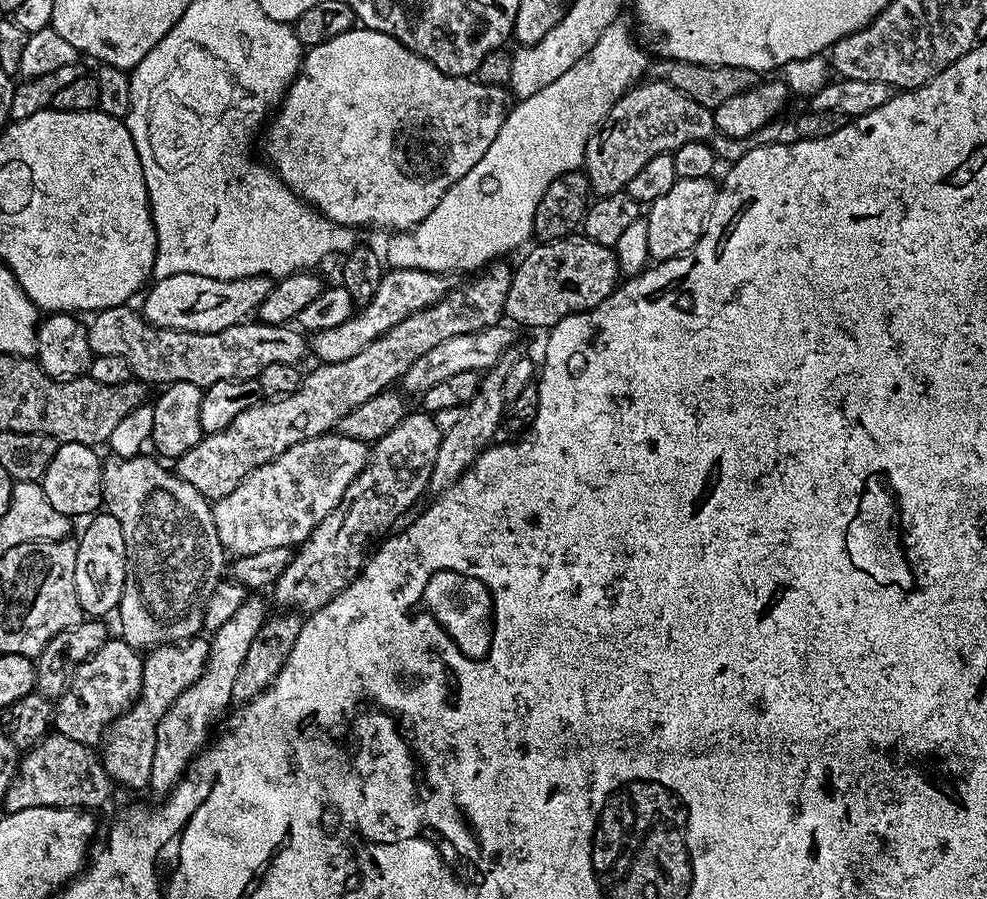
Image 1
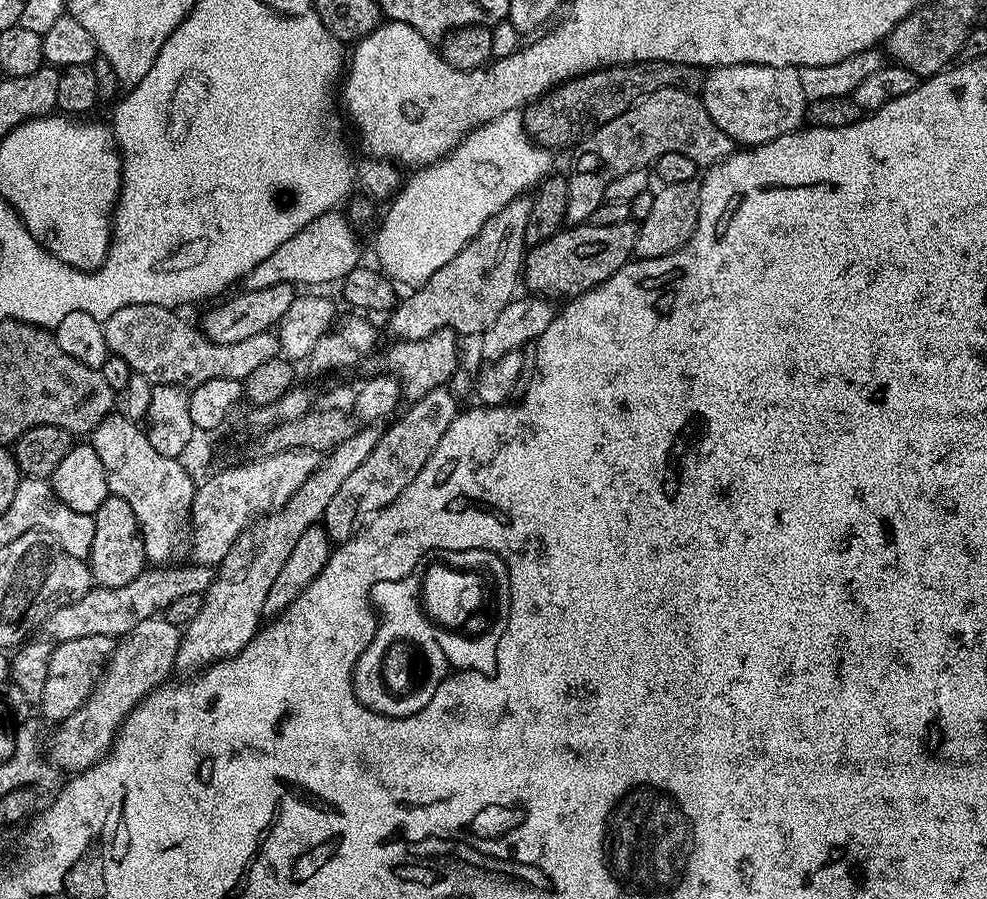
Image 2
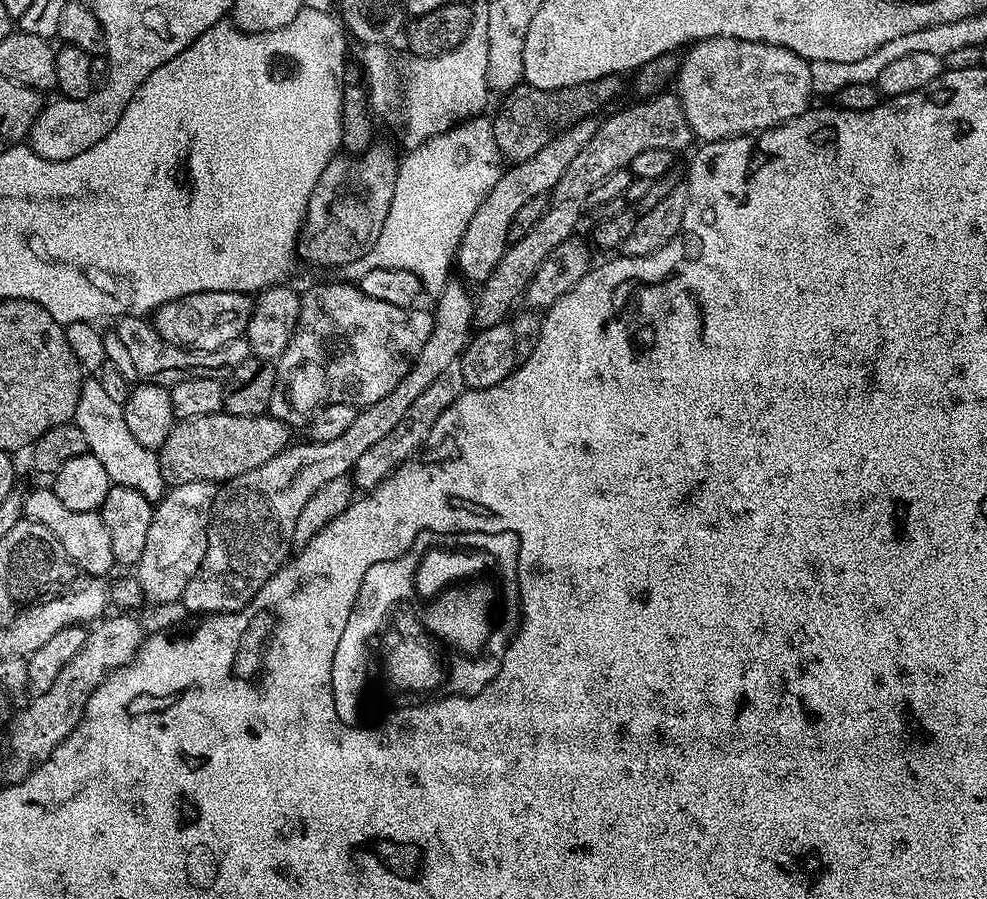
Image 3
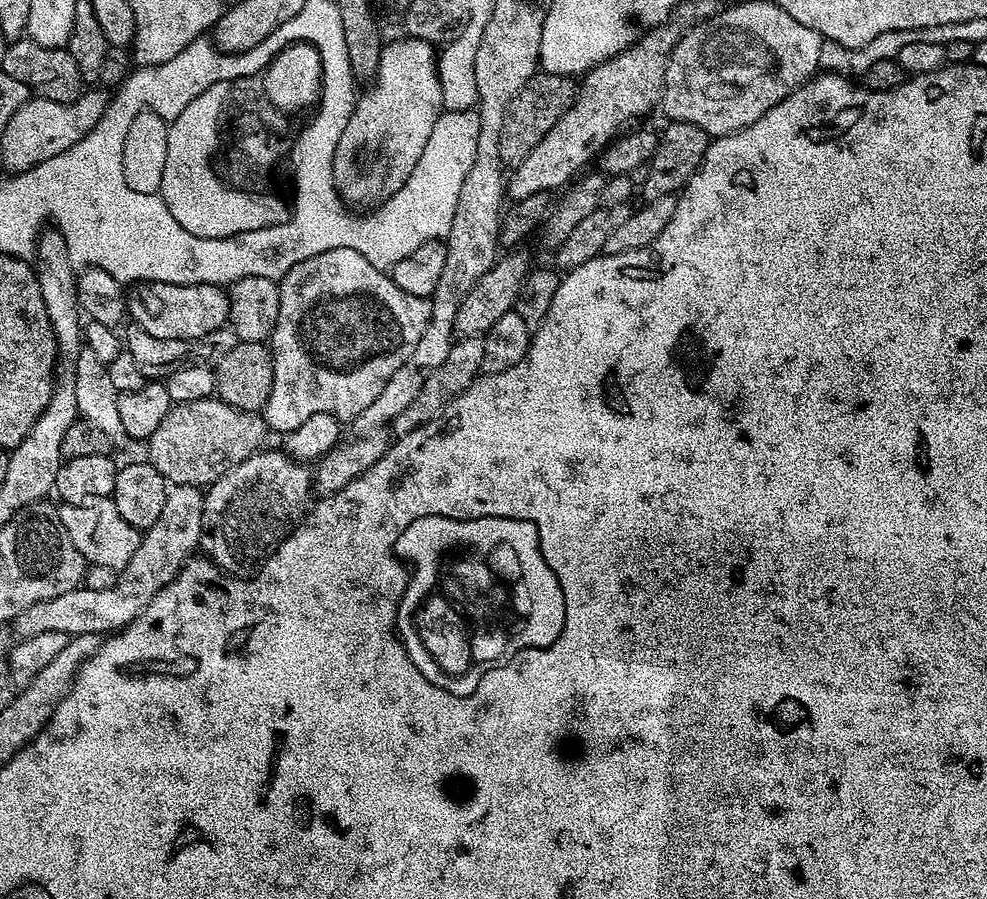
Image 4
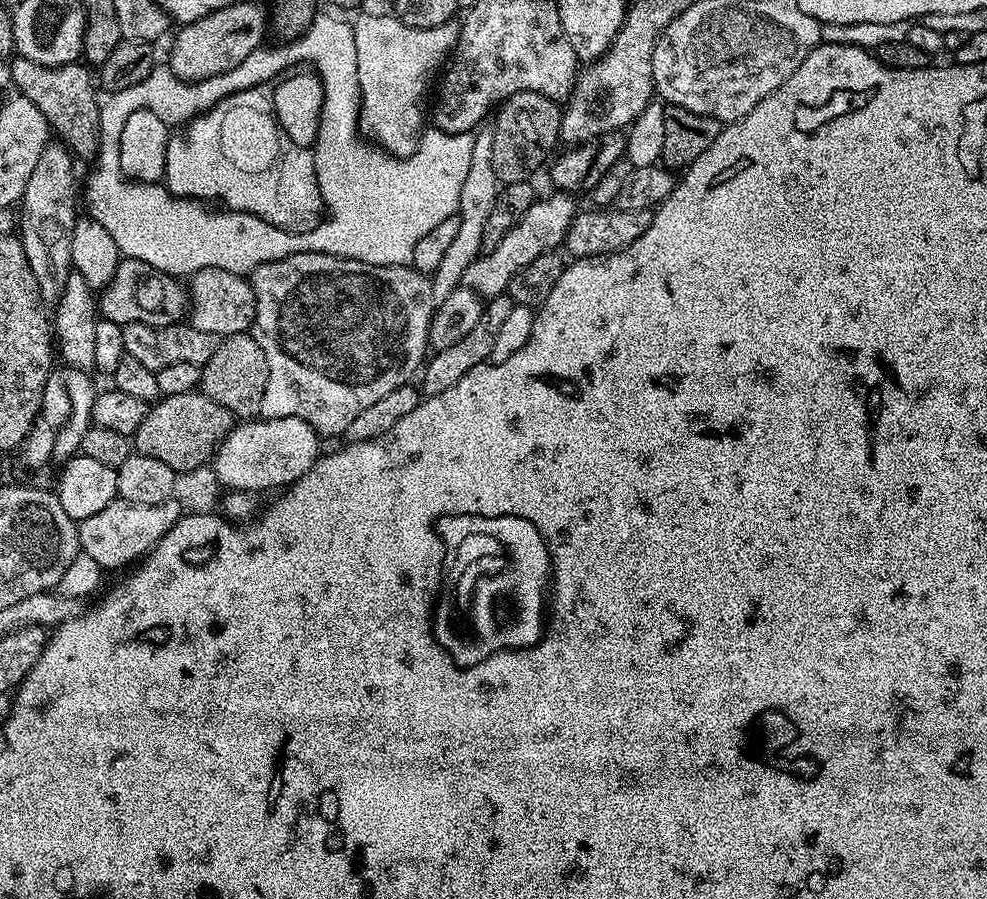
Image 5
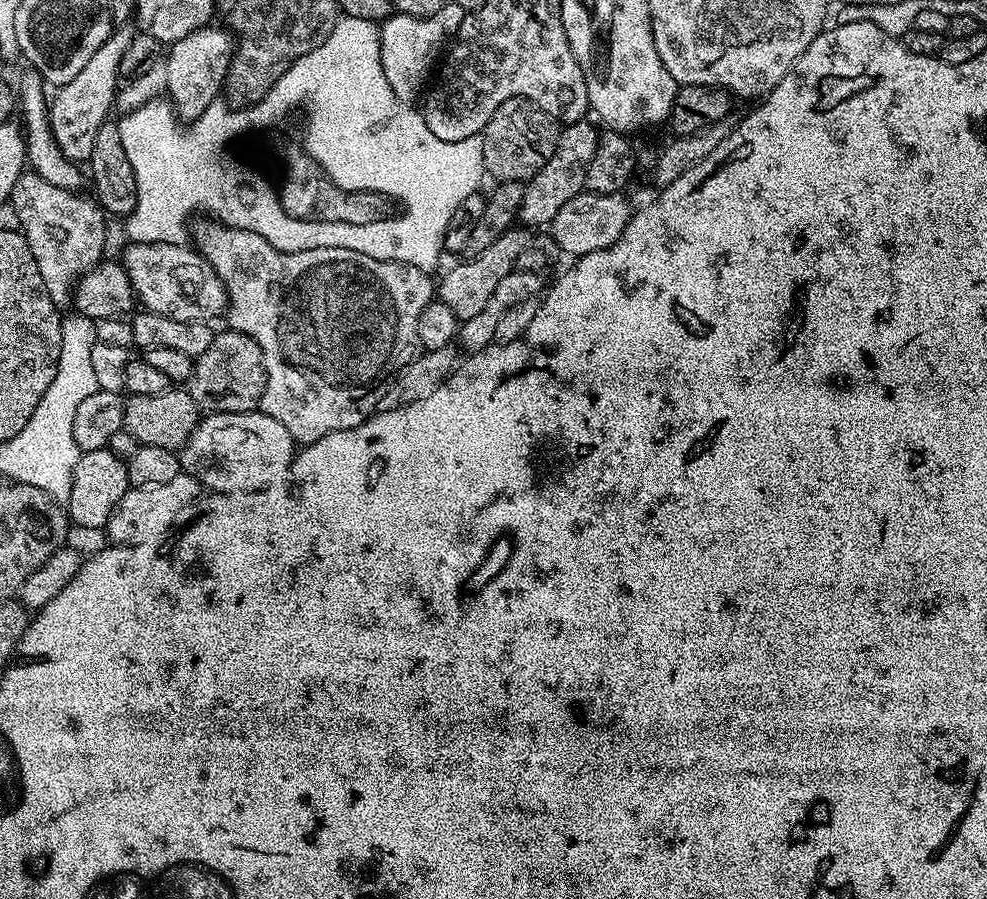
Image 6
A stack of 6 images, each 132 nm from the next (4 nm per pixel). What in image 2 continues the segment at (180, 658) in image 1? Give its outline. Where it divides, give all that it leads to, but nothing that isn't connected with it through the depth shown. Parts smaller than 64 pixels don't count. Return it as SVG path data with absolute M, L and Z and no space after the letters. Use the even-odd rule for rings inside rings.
M153 618L146 622L138 622L132 630L115 641L112 649L112 659L108 661L101 677L96 682L96 688L90 698L70 718L59 721L52 732L52 741L47 741L46 755L57 768L68 774L84 772L90 766L98 763L112 748L116 734L124 719L134 711L154 689L160 687L173 675L176 666L176 655L180 645L181 629L165 618Z

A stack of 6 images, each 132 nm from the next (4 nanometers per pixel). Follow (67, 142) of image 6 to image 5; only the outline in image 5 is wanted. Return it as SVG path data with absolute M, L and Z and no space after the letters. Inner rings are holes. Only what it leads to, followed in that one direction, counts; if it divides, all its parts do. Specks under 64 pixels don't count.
M49 142L38 158L38 166L34 166L34 174L30 174L24 198L18 204L20 245L22 250L26 250L26 262L30 262L30 270L34 270L40 299L48 306L59 301L69 276L74 272L71 243L78 217L78 188L76 176L72 173L72 160L74 161L73 153L63 143Z

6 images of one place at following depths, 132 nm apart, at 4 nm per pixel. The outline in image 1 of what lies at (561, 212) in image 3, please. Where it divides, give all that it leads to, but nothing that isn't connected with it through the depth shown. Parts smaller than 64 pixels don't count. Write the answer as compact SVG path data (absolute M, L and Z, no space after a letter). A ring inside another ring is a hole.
M652 78L649 81L649 84L637 83L617 100L586 146L582 171L588 177L589 189L597 197L625 191L630 178L634 178L650 158L663 152L676 152L678 146L686 146L686 142L710 142L717 157L725 162L742 158L763 144L773 143L771 127L737 140L718 134L713 109L694 102L694 98L682 94L682 90L674 90L667 80Z

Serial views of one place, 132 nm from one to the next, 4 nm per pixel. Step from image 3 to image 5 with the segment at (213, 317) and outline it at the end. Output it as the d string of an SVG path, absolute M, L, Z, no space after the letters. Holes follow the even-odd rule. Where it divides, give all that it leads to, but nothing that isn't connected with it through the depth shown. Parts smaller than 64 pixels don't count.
M124 258L119 261L109 284L99 293L98 312L103 319L121 326L142 322L161 328L181 323L189 315L190 301L185 285L177 277L158 270L150 262Z

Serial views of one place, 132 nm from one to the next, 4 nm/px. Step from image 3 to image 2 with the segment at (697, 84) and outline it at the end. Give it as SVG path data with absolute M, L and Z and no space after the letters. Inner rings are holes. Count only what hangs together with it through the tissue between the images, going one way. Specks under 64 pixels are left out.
M722 64L705 75L702 99L706 114L740 146L755 146L782 138L782 134L797 131L806 116L802 78L796 68Z

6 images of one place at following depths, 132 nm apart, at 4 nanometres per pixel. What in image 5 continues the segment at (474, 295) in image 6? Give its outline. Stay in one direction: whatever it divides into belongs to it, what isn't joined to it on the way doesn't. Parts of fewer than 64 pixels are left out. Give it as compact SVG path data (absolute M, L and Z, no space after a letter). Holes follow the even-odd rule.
M559 190L553 193L553 196L541 195L537 198L530 210L526 210L522 218L518 218L518 222L509 230L506 238L502 238L502 242L494 246L494 250L484 252L477 260L470 262L470 266L466 266L463 287L474 290L481 298L503 296L509 291L512 280L520 275L523 268L529 266L534 258L557 251L567 241L572 219L578 211L577 197Z

